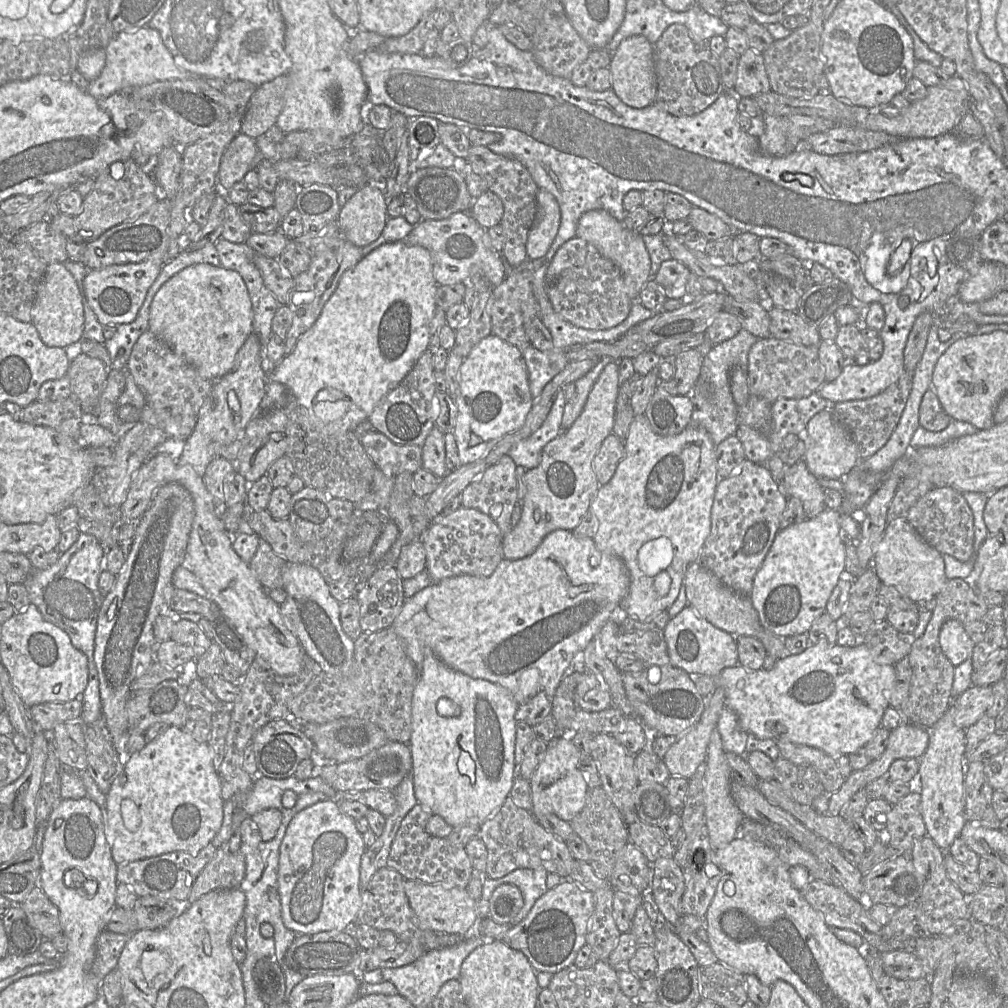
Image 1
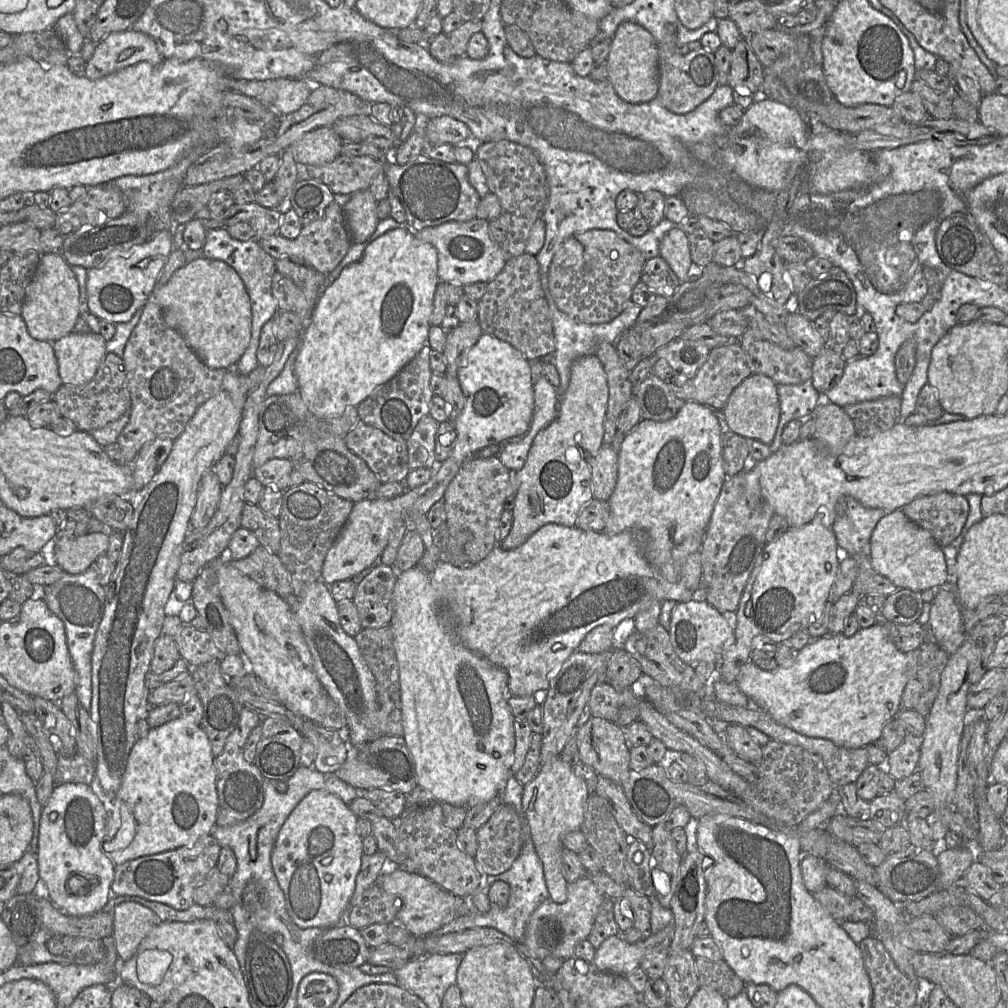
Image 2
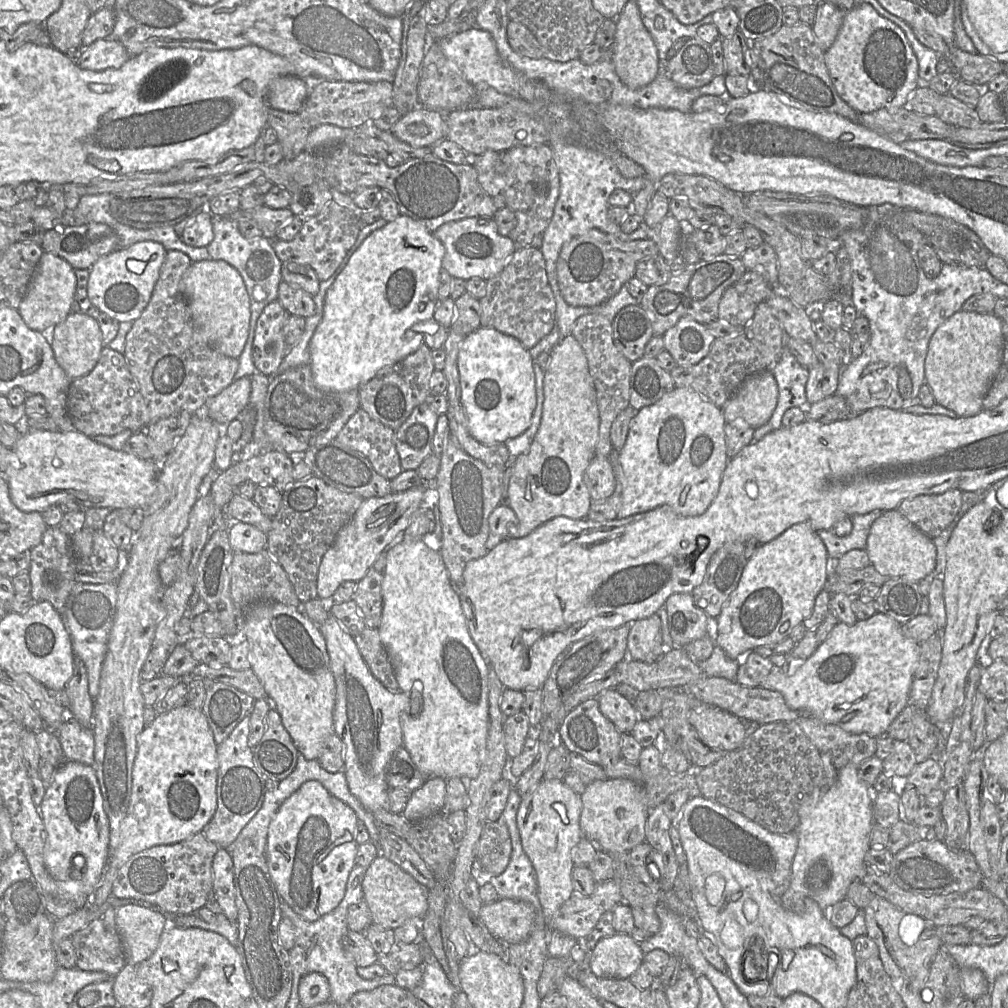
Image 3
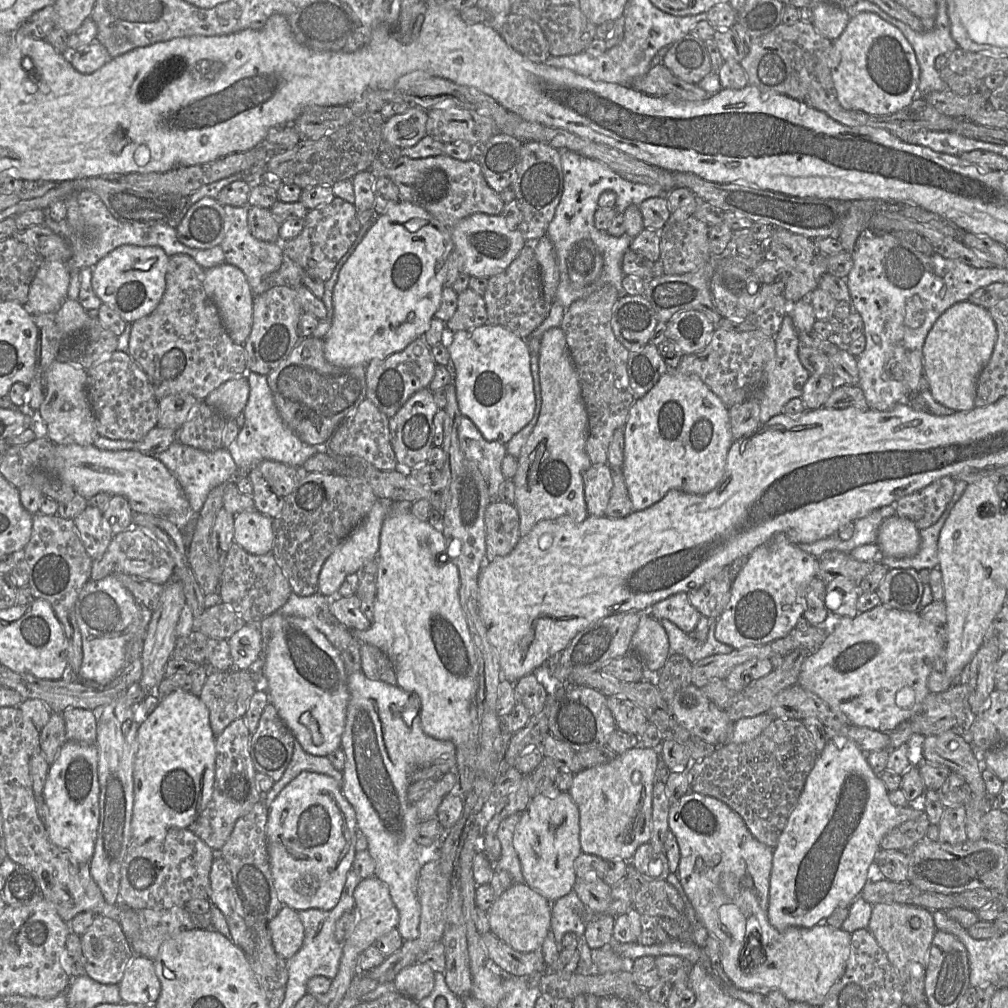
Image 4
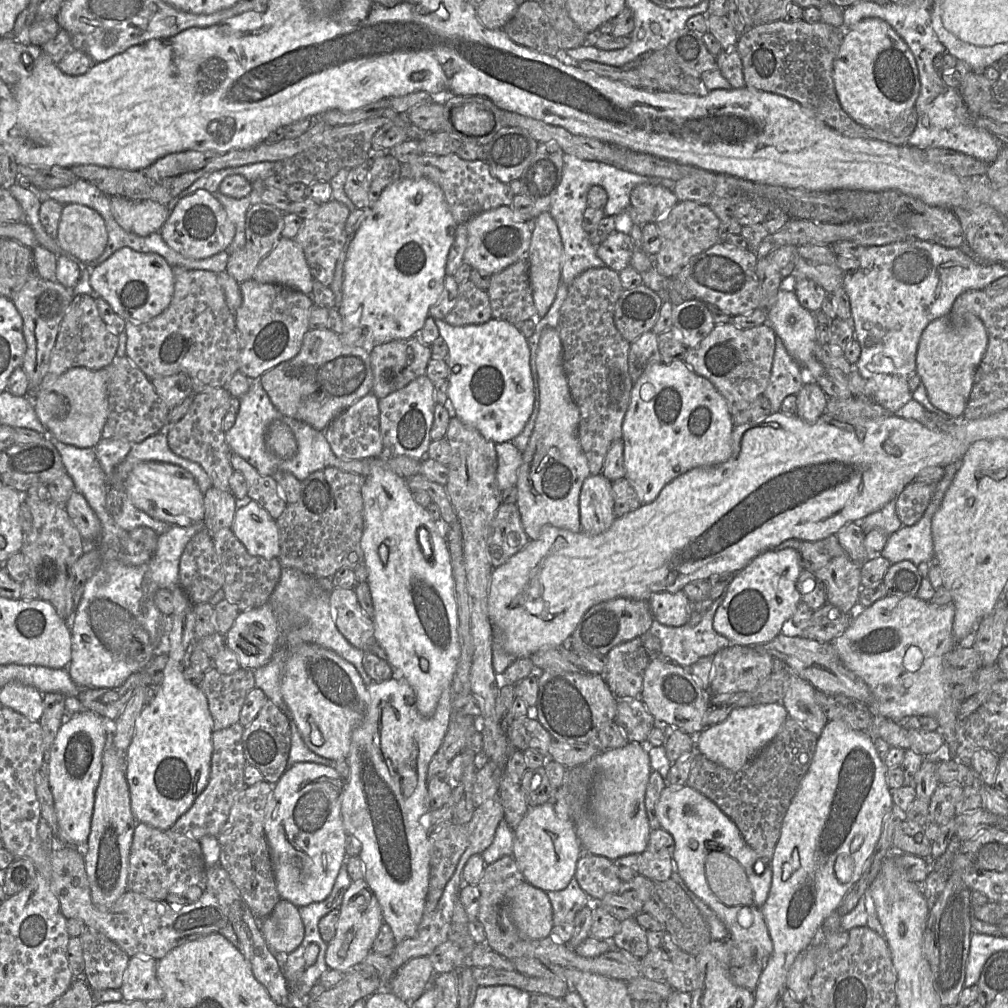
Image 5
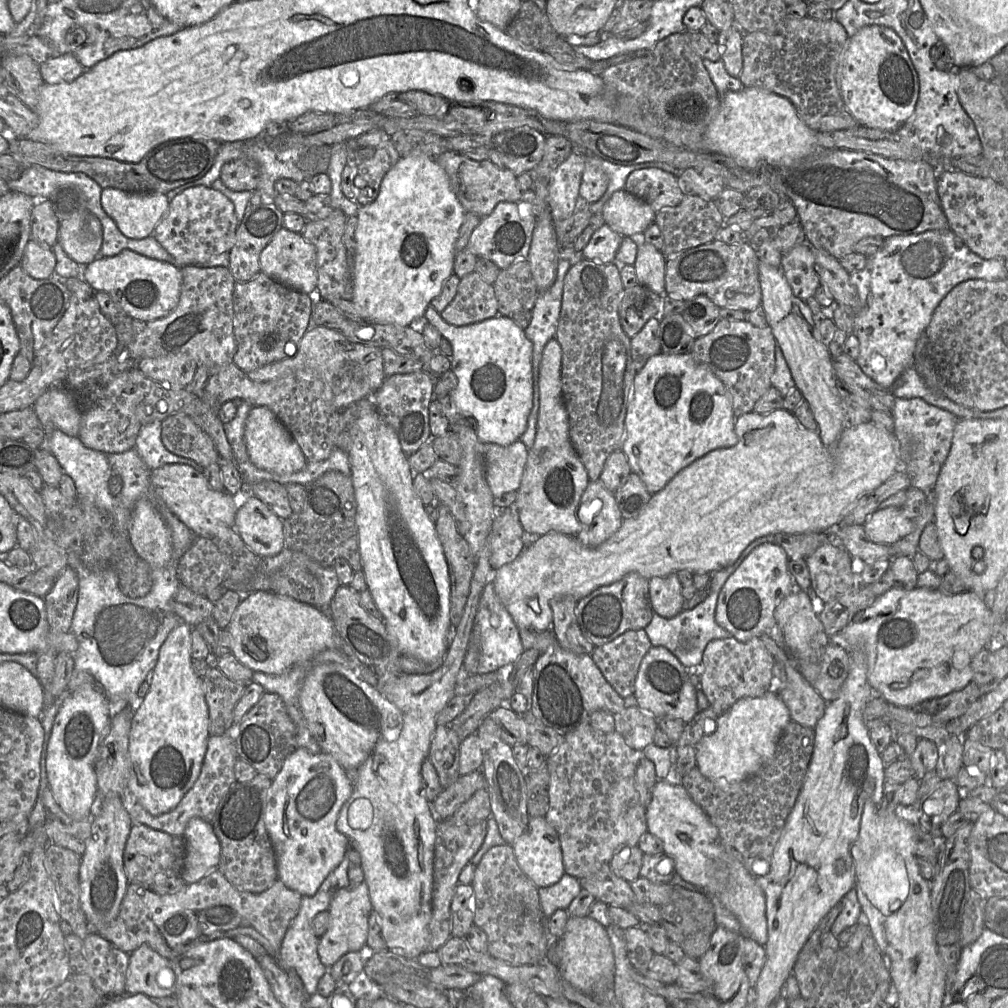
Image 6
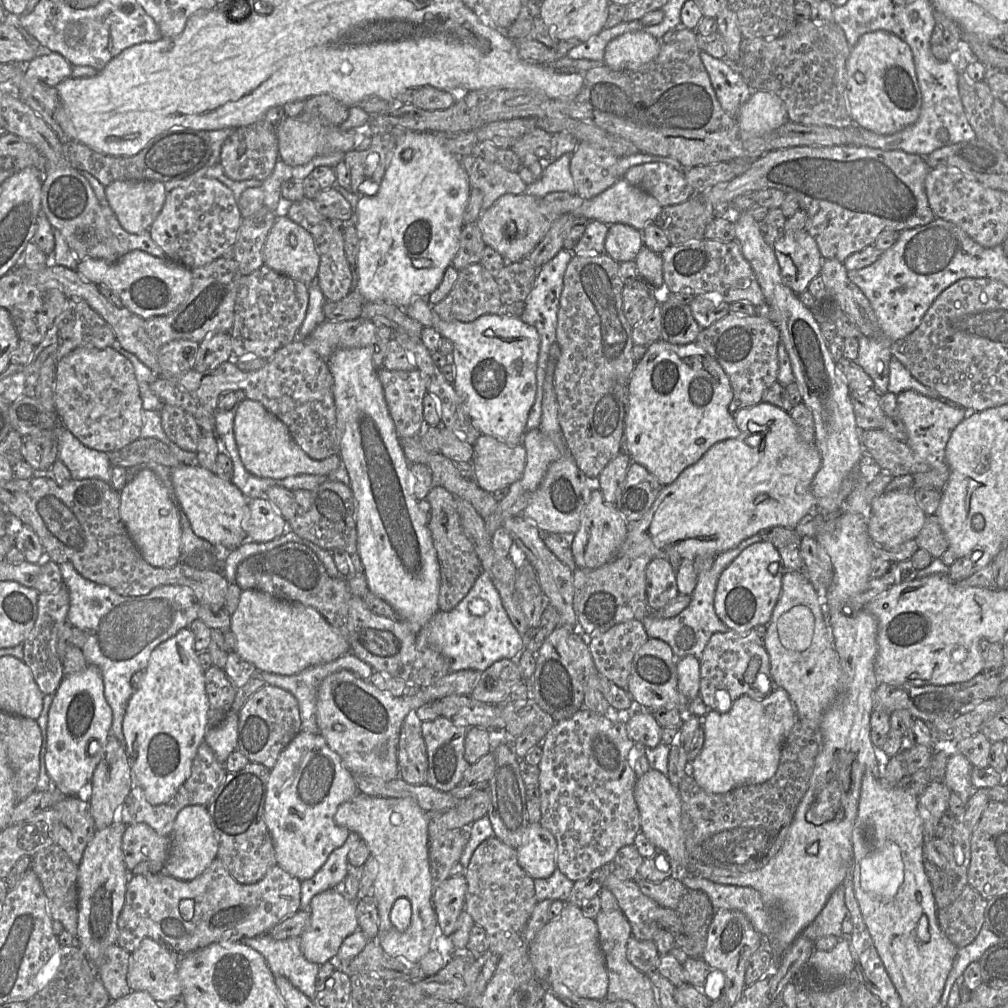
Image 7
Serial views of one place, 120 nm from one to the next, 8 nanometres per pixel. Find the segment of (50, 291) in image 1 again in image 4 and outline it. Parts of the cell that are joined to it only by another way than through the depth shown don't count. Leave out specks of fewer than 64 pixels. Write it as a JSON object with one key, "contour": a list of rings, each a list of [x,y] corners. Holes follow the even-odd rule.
{"contour":[[[43,259],[23,306],[30,315],[56,313],[68,298],[69,283],[65,262]]]}

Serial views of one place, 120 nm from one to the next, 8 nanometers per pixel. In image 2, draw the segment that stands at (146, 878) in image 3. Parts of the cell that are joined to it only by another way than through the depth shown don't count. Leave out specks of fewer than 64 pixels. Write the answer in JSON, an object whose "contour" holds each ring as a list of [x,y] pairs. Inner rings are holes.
{"contour":[[[205,835],[192,846],[142,856],[115,865],[111,893],[113,896],[141,897],[163,903],[175,910],[187,910],[194,904],[195,889],[216,867],[220,850],[217,840],[212,835]]]}

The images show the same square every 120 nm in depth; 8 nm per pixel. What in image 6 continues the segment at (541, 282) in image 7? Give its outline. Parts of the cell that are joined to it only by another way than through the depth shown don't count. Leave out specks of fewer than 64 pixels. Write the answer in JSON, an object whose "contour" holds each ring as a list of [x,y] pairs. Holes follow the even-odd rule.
{"contour":[[[559,259],[554,284],[546,291],[539,293],[532,309],[532,319],[524,330],[533,344],[532,364],[534,374],[539,377],[539,366],[547,342],[555,337],[560,316],[564,279],[571,267],[567,260]]]}

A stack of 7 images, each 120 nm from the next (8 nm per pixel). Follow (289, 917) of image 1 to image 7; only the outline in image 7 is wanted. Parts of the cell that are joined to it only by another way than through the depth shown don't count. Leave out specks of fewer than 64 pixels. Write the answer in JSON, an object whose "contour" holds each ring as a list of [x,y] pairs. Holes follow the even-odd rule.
{"contour":[[[300,731],[280,753],[275,766],[269,772],[263,818],[271,836],[276,863],[290,875],[304,881],[313,877],[324,865],[332,851],[341,847],[350,831],[334,822],[340,804],[359,793],[352,773],[340,756],[330,749],[320,734]]]}

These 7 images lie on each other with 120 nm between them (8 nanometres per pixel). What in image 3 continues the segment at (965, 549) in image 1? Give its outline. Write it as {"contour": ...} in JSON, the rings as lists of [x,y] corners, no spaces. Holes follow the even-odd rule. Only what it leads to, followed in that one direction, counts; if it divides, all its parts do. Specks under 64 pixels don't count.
{"contour":[[[962,491],[918,495],[903,500],[897,510],[931,539],[938,537],[955,519],[962,505]]]}

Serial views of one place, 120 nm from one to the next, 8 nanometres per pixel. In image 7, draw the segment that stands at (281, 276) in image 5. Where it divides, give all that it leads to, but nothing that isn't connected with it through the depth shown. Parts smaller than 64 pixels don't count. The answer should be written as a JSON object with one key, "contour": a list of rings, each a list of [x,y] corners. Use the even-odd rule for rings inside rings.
{"contour":[[[277,215],[263,246],[263,262],[277,273],[298,280],[308,286],[317,276],[320,257],[313,237],[307,229],[290,220],[287,215]]]}

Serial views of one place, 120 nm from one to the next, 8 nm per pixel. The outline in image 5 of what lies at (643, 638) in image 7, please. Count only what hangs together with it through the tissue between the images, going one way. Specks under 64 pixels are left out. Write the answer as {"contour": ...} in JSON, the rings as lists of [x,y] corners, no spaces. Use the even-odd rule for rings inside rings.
{"contour":[[[634,638],[608,652],[601,676],[618,699],[640,697],[650,659],[641,638]]]}

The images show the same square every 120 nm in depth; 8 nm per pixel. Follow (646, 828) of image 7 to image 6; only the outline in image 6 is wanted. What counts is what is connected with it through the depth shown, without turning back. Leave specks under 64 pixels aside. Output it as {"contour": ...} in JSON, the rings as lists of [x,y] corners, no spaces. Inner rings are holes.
{"contour":[[[657,780],[652,800],[646,808],[647,831],[663,843],[663,853],[674,862],[675,873],[719,899],[739,921],[744,936],[765,946],[767,942],[767,918],[765,894],[741,861],[731,856],[720,845],[717,827],[706,813],[689,796],[681,784],[670,784]],[[680,834],[690,838],[688,843],[680,839]]]}

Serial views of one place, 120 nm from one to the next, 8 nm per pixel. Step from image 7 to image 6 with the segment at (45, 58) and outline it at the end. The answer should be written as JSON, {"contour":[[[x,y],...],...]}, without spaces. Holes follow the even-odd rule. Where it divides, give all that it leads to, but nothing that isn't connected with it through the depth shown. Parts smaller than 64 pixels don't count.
{"contour":[[[72,54],[49,58],[39,64],[40,76],[46,84],[69,83],[76,80],[85,68]]]}

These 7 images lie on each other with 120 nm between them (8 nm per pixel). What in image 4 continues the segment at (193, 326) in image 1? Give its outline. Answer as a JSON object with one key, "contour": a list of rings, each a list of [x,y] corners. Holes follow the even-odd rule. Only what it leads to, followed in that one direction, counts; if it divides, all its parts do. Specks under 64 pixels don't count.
{"contour":[[[224,262],[204,270],[203,286],[208,298],[216,305],[231,340],[236,344],[243,345],[252,329],[254,299],[244,273],[238,267]]]}

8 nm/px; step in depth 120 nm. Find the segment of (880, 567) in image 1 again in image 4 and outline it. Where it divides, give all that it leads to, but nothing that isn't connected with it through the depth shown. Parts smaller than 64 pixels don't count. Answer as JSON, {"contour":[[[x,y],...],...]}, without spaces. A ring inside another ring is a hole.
{"contour":[[[896,514],[881,523],[876,544],[880,549],[880,556],[911,557],[920,549],[921,536],[911,520]]]}

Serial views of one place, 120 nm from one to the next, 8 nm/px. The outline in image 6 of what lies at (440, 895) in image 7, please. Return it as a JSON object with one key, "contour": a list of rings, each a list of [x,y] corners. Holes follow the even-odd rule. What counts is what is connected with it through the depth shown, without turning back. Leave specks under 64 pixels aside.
{"contour":[[[458,884],[451,902],[451,935],[464,938],[474,925],[474,890],[472,885]]]}

